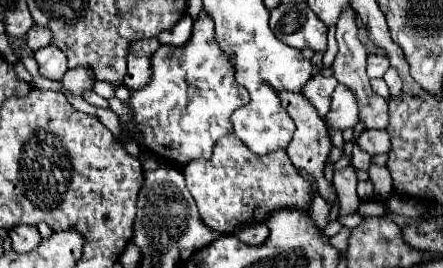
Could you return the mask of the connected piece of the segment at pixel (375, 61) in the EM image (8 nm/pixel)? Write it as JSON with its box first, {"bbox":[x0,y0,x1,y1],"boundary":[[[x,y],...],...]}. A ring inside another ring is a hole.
{"bbox":[367,54,389,78],"boundary":[[[369,54],[369,58],[367,58],[367,74],[369,74],[369,78],[383,78],[387,68],[389,68],[387,56],[383,56],[383,54]]]}

